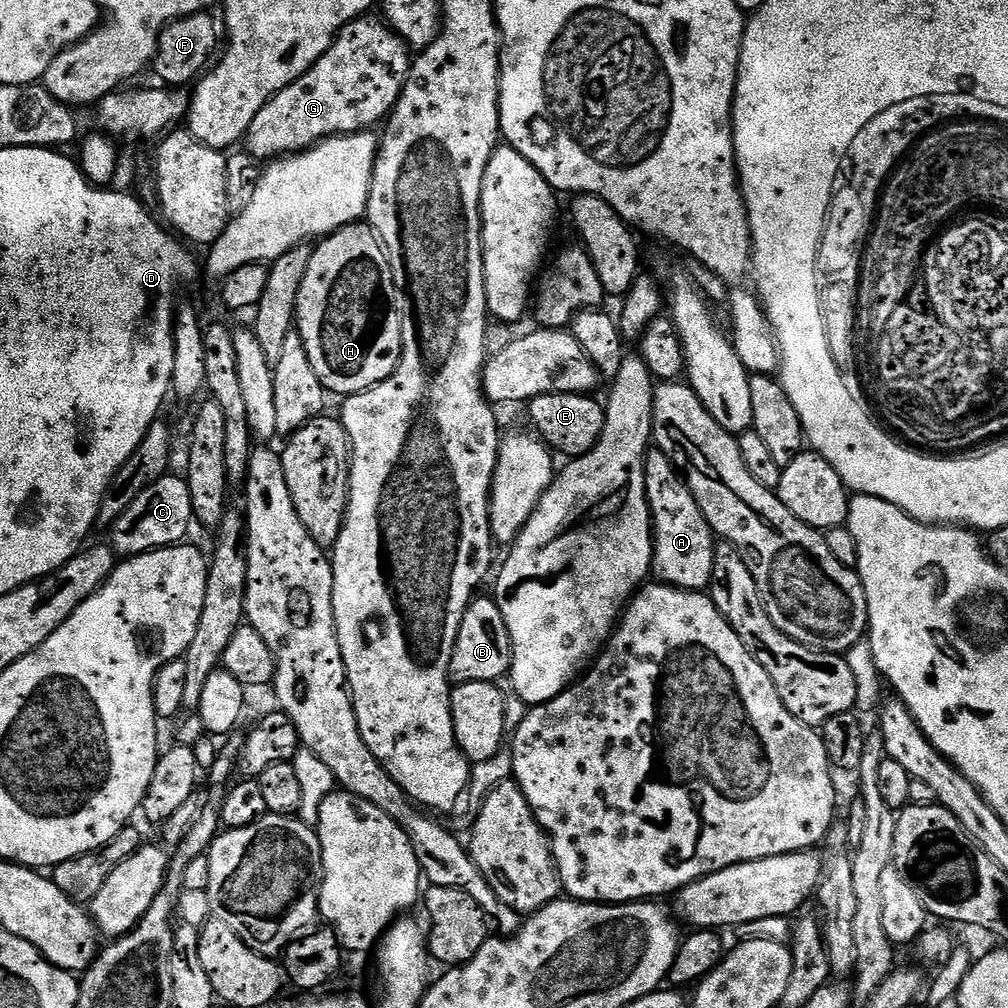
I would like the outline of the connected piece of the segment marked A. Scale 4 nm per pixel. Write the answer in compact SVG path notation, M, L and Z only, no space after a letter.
M659 450L649 451L644 457L644 481L654 537L652 572L655 579L662 584L671 584L673 588L684 588L687 592L707 589L712 582L714 551L710 550L710 544L708 548L710 529L694 494L676 465Z

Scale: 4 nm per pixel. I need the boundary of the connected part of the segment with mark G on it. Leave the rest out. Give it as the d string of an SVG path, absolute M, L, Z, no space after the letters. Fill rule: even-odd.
M368 19L351 20L341 28L326 54L302 78L258 110L246 137L247 151L257 161L306 152L329 136L375 129L391 113L412 68L410 49L383 19Z

